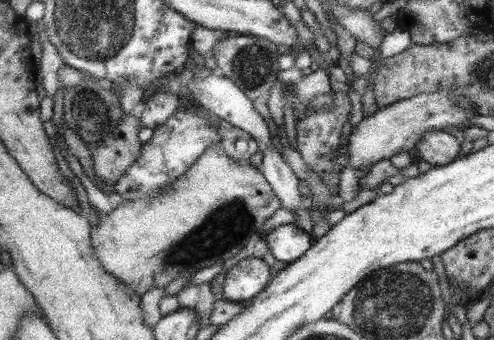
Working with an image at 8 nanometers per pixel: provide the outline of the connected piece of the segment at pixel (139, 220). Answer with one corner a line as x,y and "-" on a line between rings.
212,144
208,146
206,152
204,152
204,154
199,157
199,160
194,162
194,164
188,168
183,177
178,178
174,184
166,186
161,193
156,193
154,198
132,201
116,200
113,204
112,211
106,214
93,209
84,198
80,203
80,207
82,207
82,215
84,218
86,218
90,212
95,213
97,217
98,226
96,226
96,228
91,228
91,245
95,256
97,257
97,260
100,261
104,271
107,271
108,275
112,275
114,279
121,281
124,287
128,287
130,291
140,295
147,292
148,289
152,289
152,287
160,287
163,289
169,282
176,279
178,276
182,276
186,273
188,273
188,275
190,275
190,273
194,274
204,268
210,267
210,265
216,265
217,263
223,262
225,259
234,257
240,249
244,248
246,241
250,239
250,235
252,235
256,229
258,229
268,218
270,218
277,209
281,209
279,197
276,197
276,194
260,173
260,168
254,168
250,165
250,163
241,165
241,163
228,159
221,144

